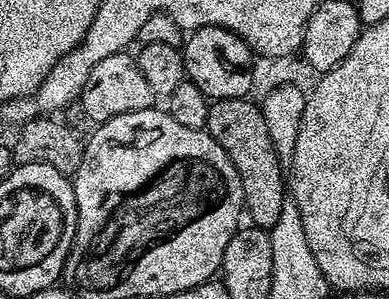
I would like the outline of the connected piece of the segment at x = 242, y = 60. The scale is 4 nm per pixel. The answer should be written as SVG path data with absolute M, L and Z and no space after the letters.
M203 27L194 29L184 38L183 54L185 76L203 95L213 101L249 97L253 89L253 60L255 54L249 44L239 35L223 27Z

